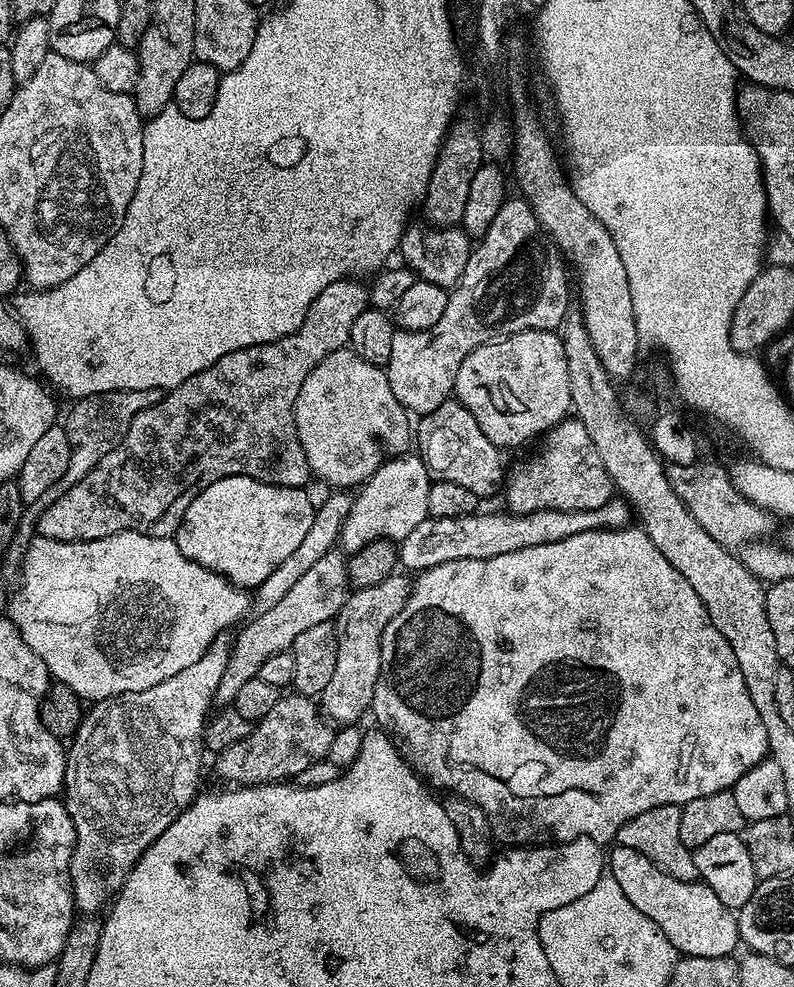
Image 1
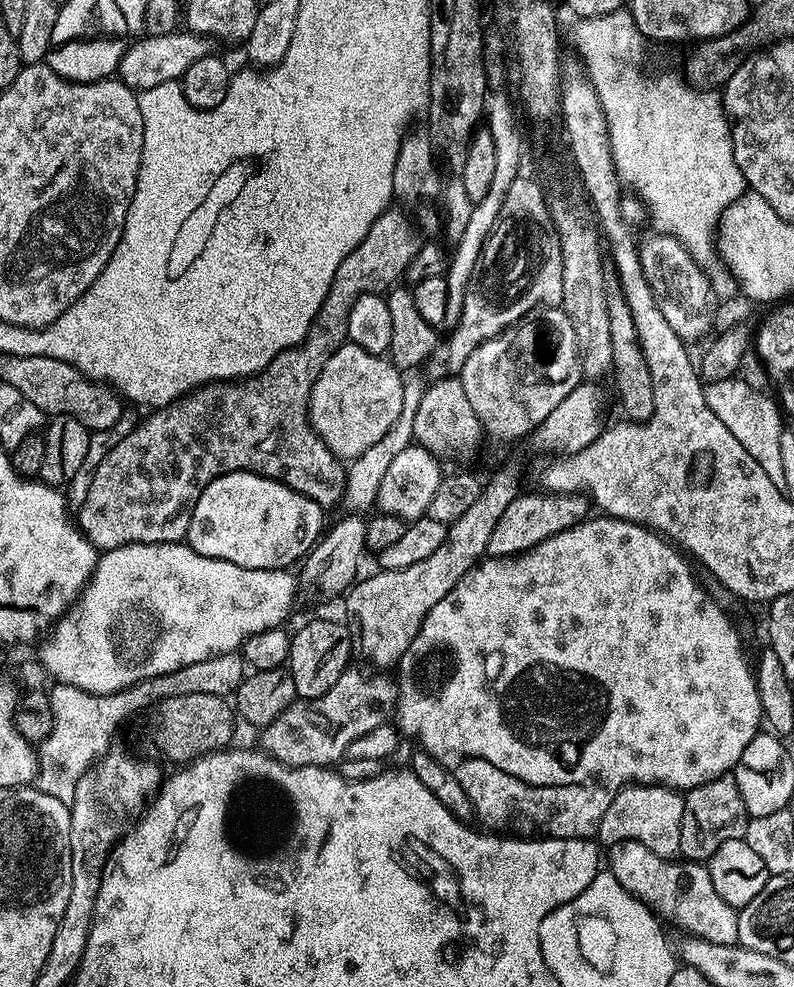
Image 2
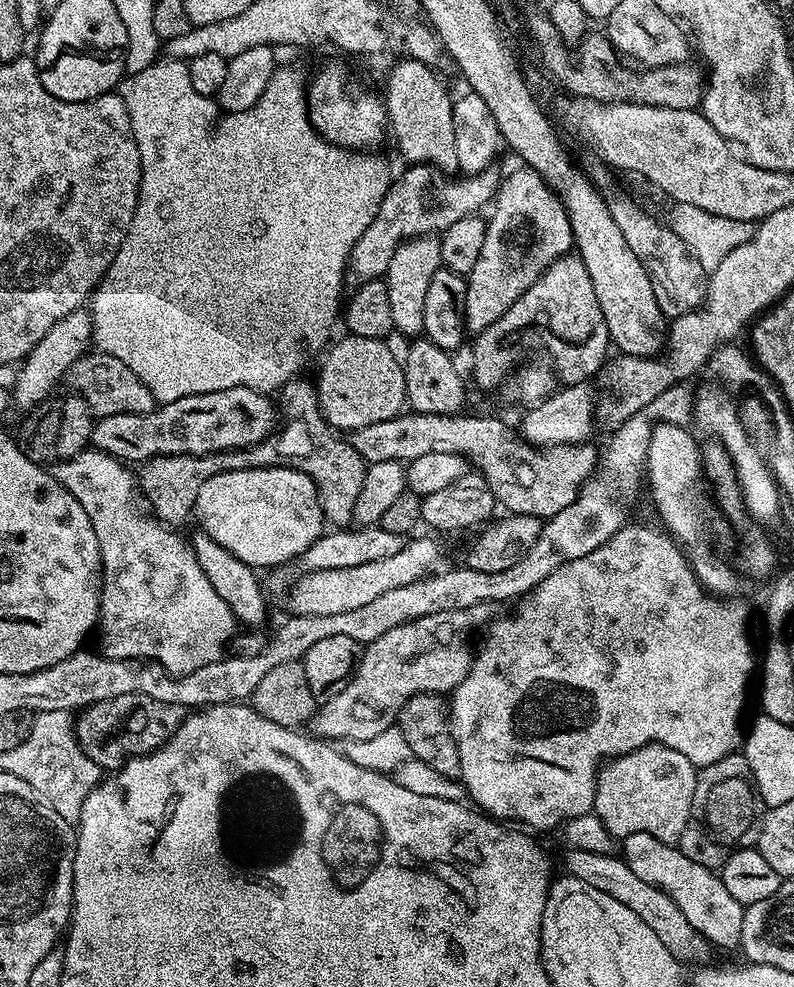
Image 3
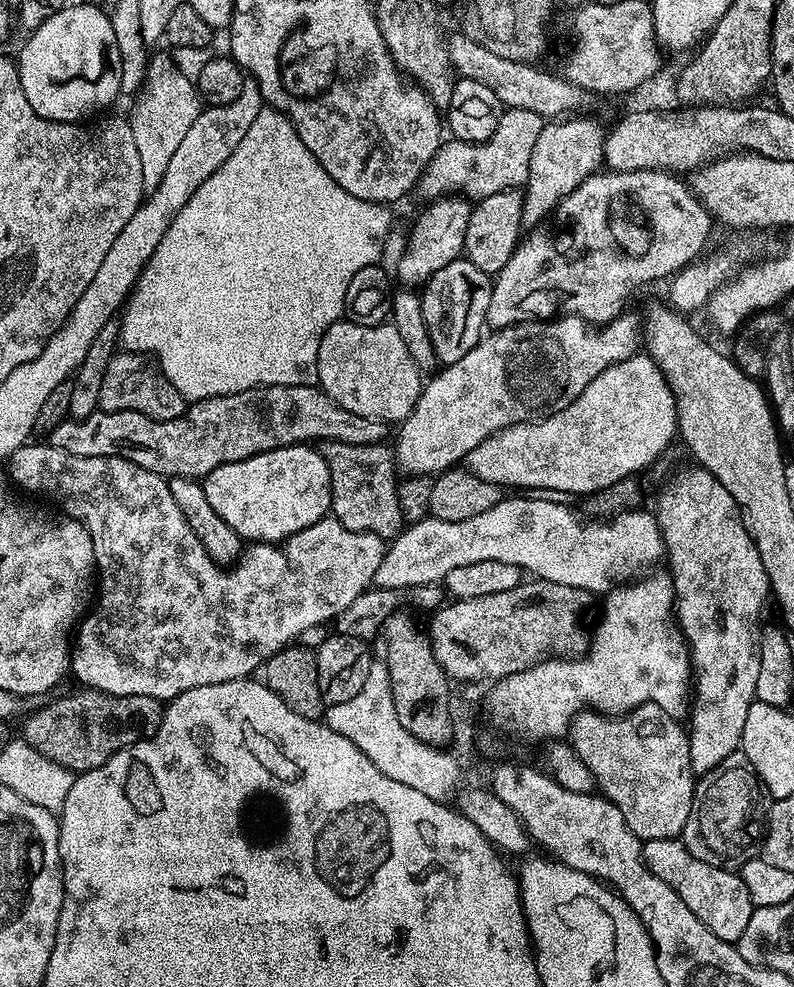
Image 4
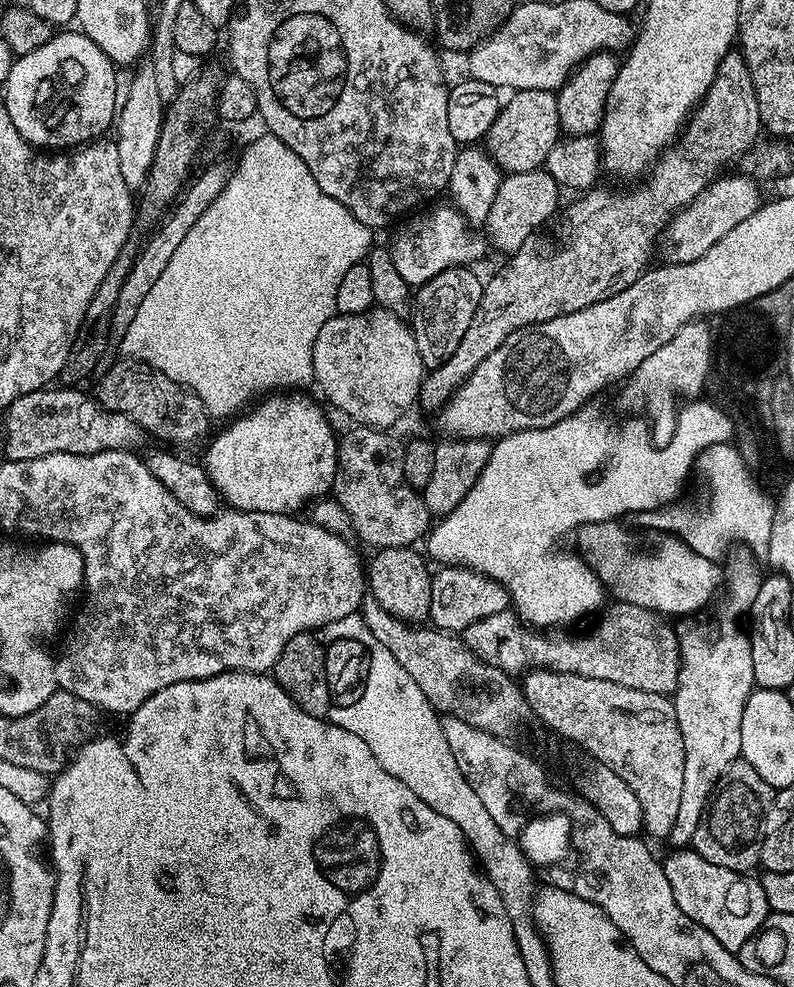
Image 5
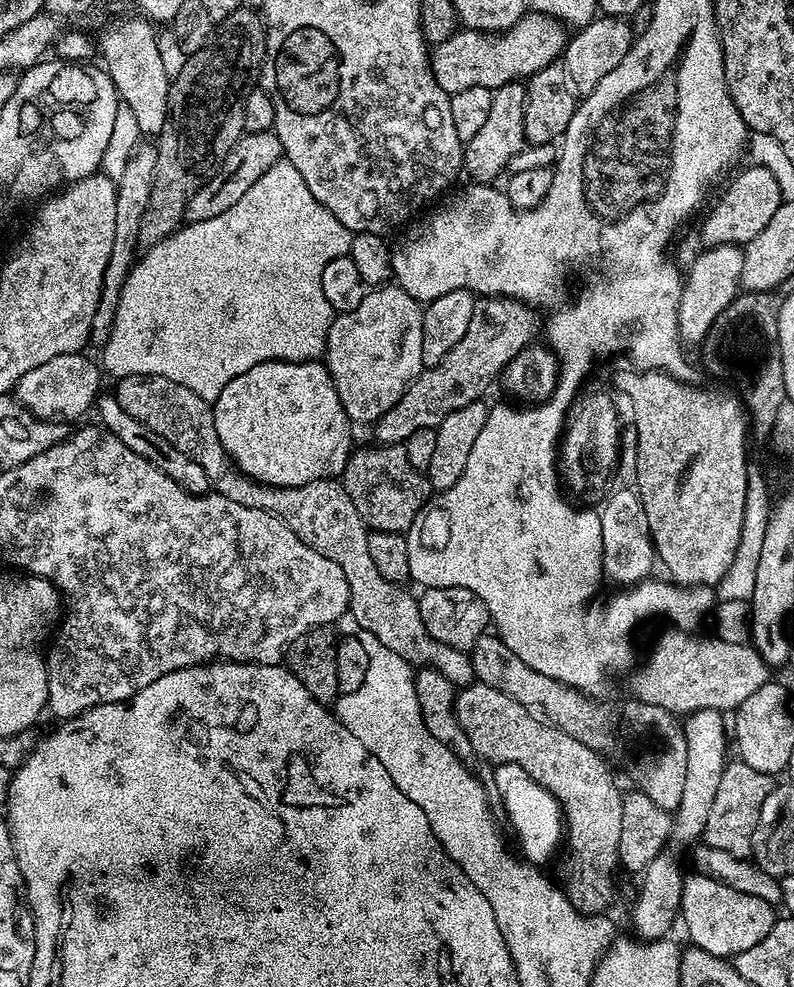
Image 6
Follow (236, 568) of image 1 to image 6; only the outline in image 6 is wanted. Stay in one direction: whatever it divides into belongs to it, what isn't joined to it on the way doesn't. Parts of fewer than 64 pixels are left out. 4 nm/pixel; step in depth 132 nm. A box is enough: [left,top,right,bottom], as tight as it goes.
[212,360,354,488]

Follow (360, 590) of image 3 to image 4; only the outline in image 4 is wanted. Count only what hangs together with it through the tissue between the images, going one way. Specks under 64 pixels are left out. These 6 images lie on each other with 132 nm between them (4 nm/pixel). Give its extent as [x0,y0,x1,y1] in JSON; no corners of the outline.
[374,494,665,594]

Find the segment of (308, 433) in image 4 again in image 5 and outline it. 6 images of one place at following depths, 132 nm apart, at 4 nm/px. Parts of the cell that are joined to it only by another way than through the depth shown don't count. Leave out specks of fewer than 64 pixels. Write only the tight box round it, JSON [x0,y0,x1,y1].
[3,386,146,460]

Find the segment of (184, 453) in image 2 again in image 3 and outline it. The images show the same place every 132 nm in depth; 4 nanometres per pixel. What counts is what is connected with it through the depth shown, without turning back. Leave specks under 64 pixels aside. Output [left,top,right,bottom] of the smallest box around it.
[138,164,502,529]

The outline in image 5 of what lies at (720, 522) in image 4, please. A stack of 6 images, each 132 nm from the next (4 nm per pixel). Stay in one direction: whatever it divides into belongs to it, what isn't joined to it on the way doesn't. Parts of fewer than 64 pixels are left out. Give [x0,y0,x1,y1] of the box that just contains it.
[666,555,762,846]

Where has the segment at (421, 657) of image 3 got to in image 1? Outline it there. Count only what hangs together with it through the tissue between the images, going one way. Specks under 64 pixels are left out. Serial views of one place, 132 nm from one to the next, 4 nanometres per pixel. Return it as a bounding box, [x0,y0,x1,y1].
[215,694,334,786]

